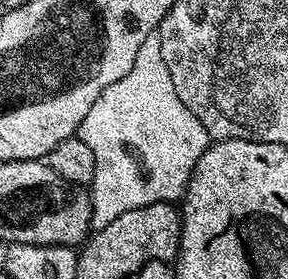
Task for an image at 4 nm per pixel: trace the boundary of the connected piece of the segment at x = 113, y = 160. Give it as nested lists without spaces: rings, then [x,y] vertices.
[[[157,32],[147,35],[147,40],[139,46],[131,71],[127,71],[119,83],[111,83],[111,87],[95,99],[95,107],[87,111],[79,136],[95,154],[95,179],[91,186],[94,230],[107,227],[107,223],[119,219],[123,211],[135,211],[135,207],[147,207],[160,201],[180,202],[189,186],[195,163],[199,163],[203,151],[211,144],[207,127],[203,127],[203,123],[183,107],[183,99],[175,95],[175,83],[171,83],[167,63],[163,63],[163,47]]]

